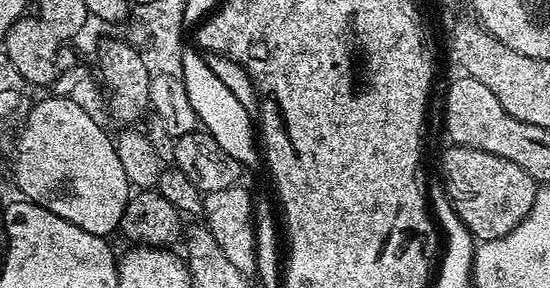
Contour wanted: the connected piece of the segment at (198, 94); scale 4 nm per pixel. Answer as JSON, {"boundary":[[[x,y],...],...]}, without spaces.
{"boundary":[[[188,45],[181,50],[182,77],[189,96],[190,105],[195,111],[197,122],[208,132],[215,142],[228,155],[237,159],[241,166],[248,167],[258,161],[258,147],[256,145],[256,131],[252,121],[253,114],[241,105],[238,99],[229,91],[227,86],[219,80],[208,65],[203,52],[195,46]]]}

